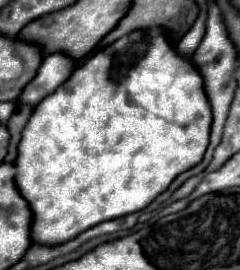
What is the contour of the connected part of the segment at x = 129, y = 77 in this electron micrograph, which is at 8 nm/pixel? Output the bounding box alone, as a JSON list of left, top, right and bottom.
[16,27,212,245]

